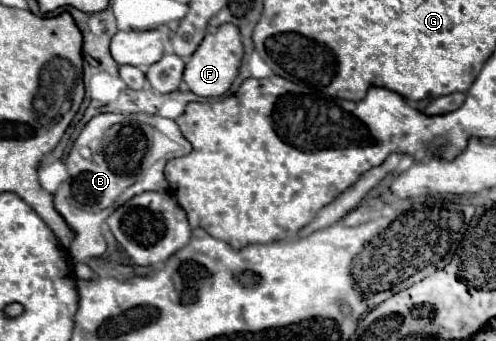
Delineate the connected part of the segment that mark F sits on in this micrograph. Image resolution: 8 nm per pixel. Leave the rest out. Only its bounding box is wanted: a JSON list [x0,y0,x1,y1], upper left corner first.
[184,24,244,96]

